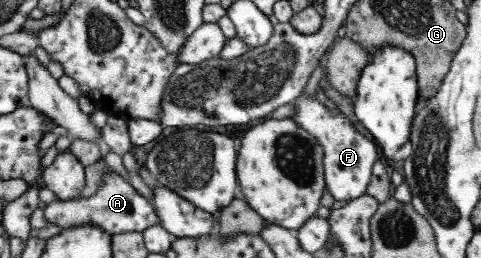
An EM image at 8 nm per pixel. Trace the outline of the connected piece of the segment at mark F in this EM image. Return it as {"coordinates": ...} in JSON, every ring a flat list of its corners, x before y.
{"coordinates":[[302,94,296,101,296,110,291,117,306,131,314,134,325,149,325,181,326,189,336,201,347,202,362,196,366,184,370,180,372,164,376,161,376,147,364,135,360,135,350,119,344,114,336,114,326,108,318,99]]}

